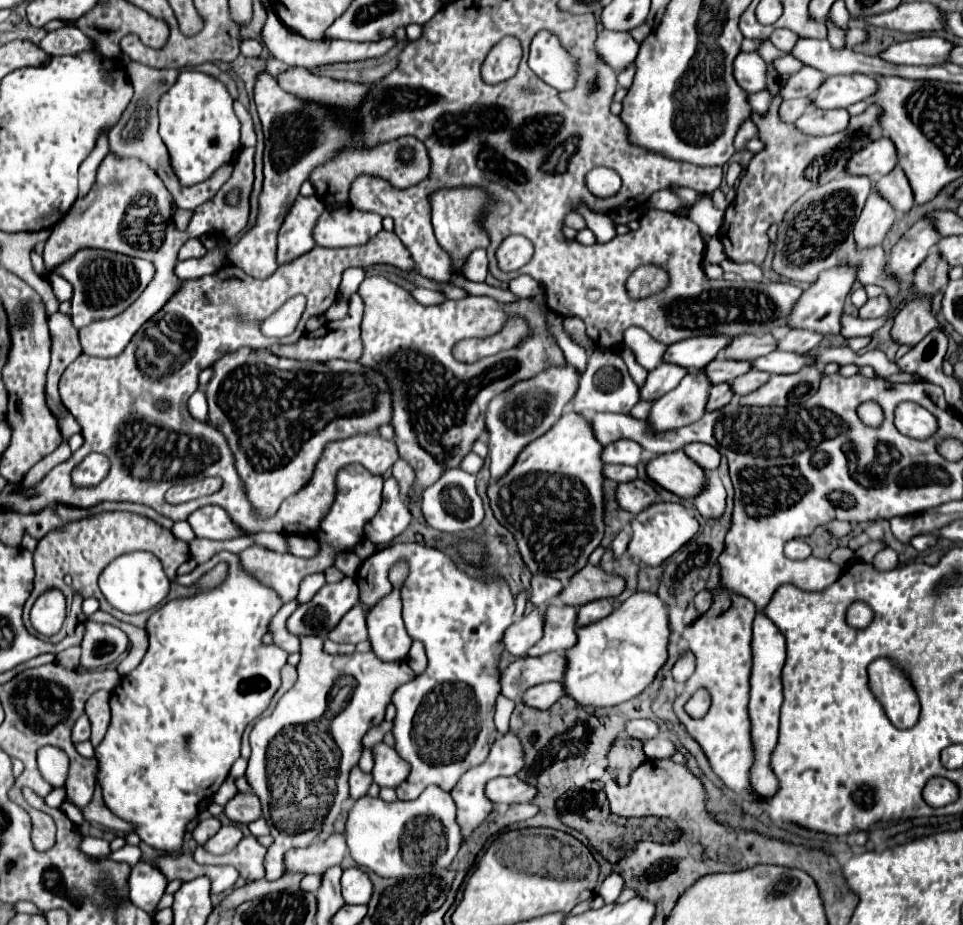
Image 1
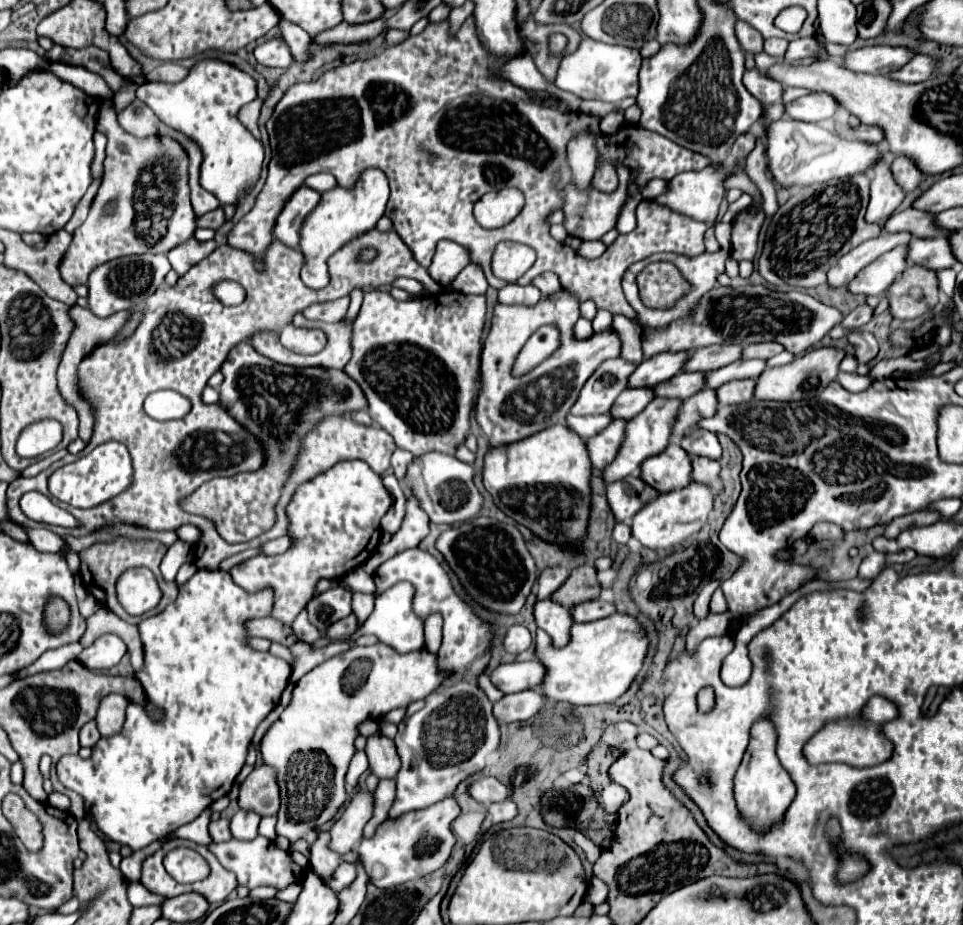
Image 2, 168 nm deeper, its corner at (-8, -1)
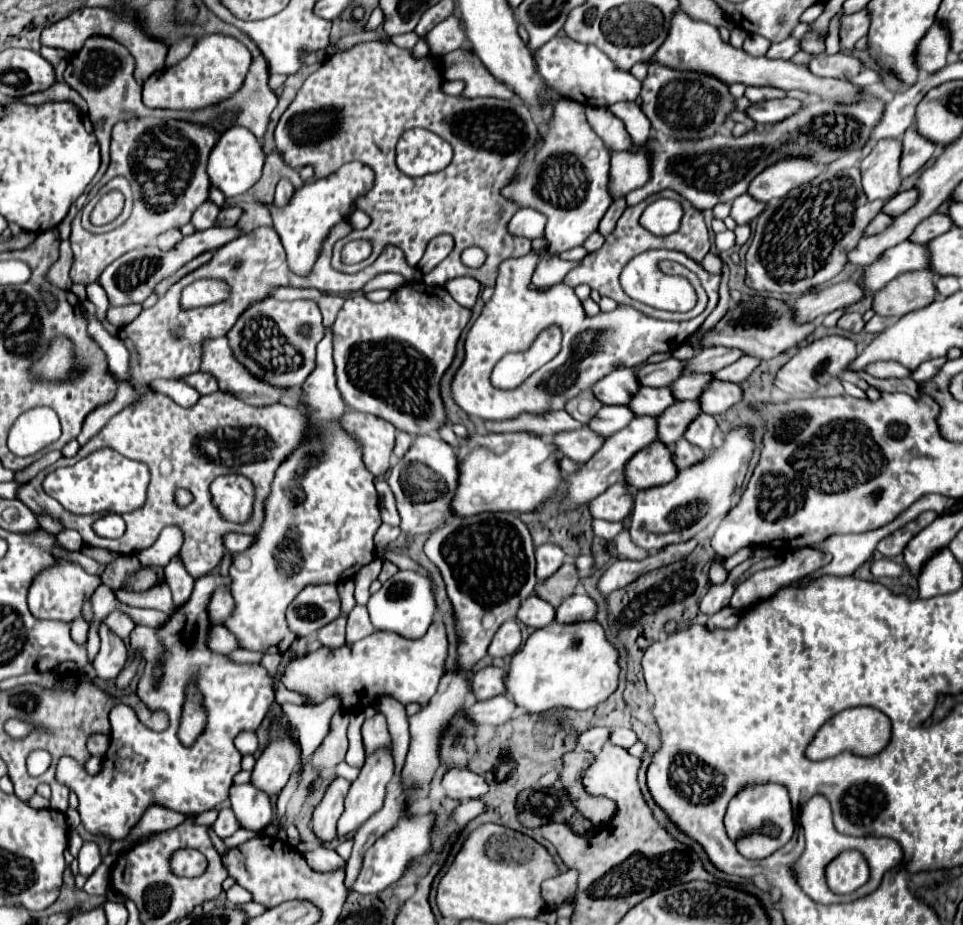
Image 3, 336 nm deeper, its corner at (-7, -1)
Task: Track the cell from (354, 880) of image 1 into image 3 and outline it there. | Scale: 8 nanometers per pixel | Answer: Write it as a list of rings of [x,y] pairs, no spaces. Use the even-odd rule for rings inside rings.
[[[319,846],[319,848],[311,850],[309,854],[305,854],[305,860],[317,872],[337,870],[337,866],[345,866],[345,860],[335,850],[329,850],[325,846]]]

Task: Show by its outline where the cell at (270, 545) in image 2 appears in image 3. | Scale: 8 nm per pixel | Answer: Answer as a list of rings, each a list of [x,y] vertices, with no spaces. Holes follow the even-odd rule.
[[[231,532],[225,536],[225,546],[229,552],[245,552],[249,550],[253,544],[255,544],[255,536],[247,536],[247,534],[237,534],[237,532]]]

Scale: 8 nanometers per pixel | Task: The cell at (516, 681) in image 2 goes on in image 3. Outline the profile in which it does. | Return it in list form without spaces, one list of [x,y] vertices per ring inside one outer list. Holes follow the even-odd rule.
[[[487,666],[479,670],[471,680],[471,688],[477,700],[489,700],[493,696],[505,694],[505,682],[503,682],[505,674],[507,670],[499,666]]]

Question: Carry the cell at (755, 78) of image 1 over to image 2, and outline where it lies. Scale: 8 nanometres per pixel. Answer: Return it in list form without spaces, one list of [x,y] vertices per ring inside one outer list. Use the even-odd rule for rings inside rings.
[[[760,70],[744,72],[744,86],[762,104],[782,102],[782,86],[778,86],[778,82],[774,80],[768,80],[766,74],[762,74]]]

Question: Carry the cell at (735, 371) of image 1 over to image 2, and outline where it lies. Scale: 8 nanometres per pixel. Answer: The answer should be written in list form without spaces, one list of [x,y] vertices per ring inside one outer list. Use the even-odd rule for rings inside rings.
[[[704,372],[676,374],[676,376],[668,378],[666,382],[660,382],[658,386],[654,386],[654,396],[656,398],[680,398],[680,400],[686,400],[686,398],[690,398],[690,394],[696,394],[696,392],[702,390],[702,378],[704,378]]]

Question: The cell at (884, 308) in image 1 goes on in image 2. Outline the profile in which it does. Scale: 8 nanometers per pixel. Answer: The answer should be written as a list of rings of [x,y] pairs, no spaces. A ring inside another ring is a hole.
[[[862,304],[862,306],[854,308],[848,316],[842,318],[842,326],[844,326],[844,328],[854,328],[854,330],[858,330],[858,328],[862,328],[864,324],[868,324],[870,318],[872,318],[872,308],[870,308],[868,304]]]

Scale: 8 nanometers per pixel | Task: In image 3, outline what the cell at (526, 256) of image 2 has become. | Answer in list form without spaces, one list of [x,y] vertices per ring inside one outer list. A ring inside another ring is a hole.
[[[537,250],[527,256],[507,258],[505,262],[501,262],[495,294],[485,304],[481,316],[475,320],[465,340],[465,362],[453,380],[455,402],[469,416],[493,422],[511,420],[521,414],[545,414],[561,410],[573,396],[577,396],[585,388],[591,388],[605,374],[617,368],[639,366],[655,352],[669,352],[675,346],[681,346],[715,310],[719,300],[721,276],[709,274],[699,262],[677,250],[661,250],[659,260],[675,260],[687,266],[699,278],[705,278],[705,292],[709,296],[709,302],[703,314],[687,322],[663,322],[657,318],[649,318],[631,306],[617,306],[613,312],[599,312],[597,316],[587,318],[581,300],[575,296],[571,286],[561,282],[545,292],[529,288],[531,274],[535,270],[535,264],[539,262]],[[547,324],[559,324],[563,330],[563,348],[555,356],[555,360],[533,372],[529,376],[529,382],[523,382],[515,390],[493,388],[489,382],[489,366],[495,366],[509,352],[529,348],[529,342]]]

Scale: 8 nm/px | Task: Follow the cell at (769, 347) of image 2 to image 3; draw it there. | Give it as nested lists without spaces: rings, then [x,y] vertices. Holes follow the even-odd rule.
[[[715,346],[715,348],[705,348],[699,356],[691,358],[687,362],[687,372],[717,372],[729,364],[733,364],[735,360],[739,360],[743,356],[741,350],[737,348],[723,348],[723,346]]]

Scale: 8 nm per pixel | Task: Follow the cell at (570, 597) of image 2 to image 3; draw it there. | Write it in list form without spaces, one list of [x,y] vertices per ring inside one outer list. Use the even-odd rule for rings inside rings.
[[[565,562],[561,570],[557,570],[557,574],[553,574],[543,584],[539,584],[537,596],[557,608],[565,598],[575,594],[577,584],[579,584],[577,566],[573,562]]]

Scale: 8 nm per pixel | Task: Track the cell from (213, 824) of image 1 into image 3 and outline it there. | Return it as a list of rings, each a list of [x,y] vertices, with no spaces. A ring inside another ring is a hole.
[[[223,808],[223,810],[219,812],[219,818],[215,820],[215,824],[213,824],[211,828],[215,830],[215,834],[217,834],[219,838],[227,838],[227,836],[235,834],[235,832],[239,830],[239,824],[237,824],[237,820],[235,820],[233,810],[231,810],[231,808]]]

